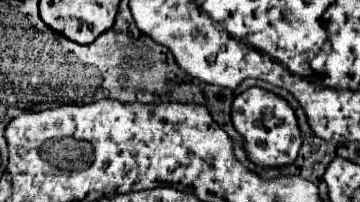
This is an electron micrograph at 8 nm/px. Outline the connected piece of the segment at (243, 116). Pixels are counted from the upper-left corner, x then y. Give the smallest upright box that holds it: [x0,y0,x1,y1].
[232,86,302,166]

